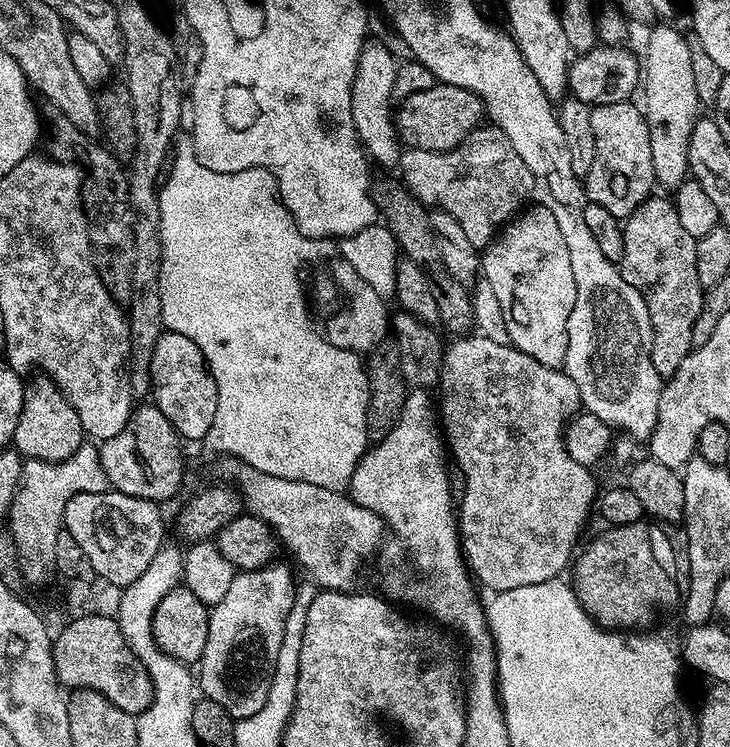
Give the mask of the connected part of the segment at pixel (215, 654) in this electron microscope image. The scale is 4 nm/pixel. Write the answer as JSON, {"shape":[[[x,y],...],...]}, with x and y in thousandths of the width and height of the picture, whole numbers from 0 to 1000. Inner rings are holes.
{"shape":[[[374,752],[364,760],[355,760],[347,766],[325,764],[315,779],[315,790],[310,790],[310,795],[304,799],[304,806],[289,810],[285,822],[285,853],[282,854],[282,870],[271,885],[271,896],[274,894],[274,905],[271,900],[271,910],[279,916],[286,916],[290,922],[282,926],[284,936],[299,940],[301,945],[308,948],[318,957],[319,965],[337,963],[345,956],[351,956],[353,950],[364,941],[367,921],[371,918],[373,905],[377,902],[377,888],[381,886],[382,870],[386,866],[388,850],[392,845],[393,823],[397,822],[399,813],[403,811],[404,793],[407,778],[400,778],[400,766],[389,755]]]}

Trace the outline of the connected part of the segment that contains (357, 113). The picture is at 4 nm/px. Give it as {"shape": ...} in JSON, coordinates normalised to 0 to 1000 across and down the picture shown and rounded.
{"shape":[[[500,58],[499,63],[493,66],[490,88],[482,111],[479,147],[485,158],[488,183],[493,186],[500,205],[514,218],[516,214],[526,228],[537,228],[547,221],[551,202],[551,189],[542,181],[537,126],[544,84],[544,76],[537,76],[537,70],[529,60]]]}

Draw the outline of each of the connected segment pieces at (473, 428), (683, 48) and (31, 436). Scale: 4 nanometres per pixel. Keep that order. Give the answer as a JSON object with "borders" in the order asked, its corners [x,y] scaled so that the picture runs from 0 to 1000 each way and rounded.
{"borders":[[[[659,447],[618,458],[603,487],[600,557],[618,612],[637,635],[636,668],[627,675],[633,743],[651,775],[675,794],[760,776],[779,759],[789,722],[819,669],[812,628],[789,618],[773,596],[774,577],[797,546],[792,517],[777,498],[748,490],[700,461],[678,459]]],[[[897,37],[888,48],[882,75],[879,70],[879,149],[890,174],[890,212],[896,217],[899,246],[925,254],[945,236],[945,182],[951,179],[951,169],[960,154],[962,135],[956,131],[951,104],[953,90],[940,48],[926,37]]],[[[45,502],[33,521],[30,554],[25,560],[25,576],[19,576],[16,594],[21,604],[41,616],[62,616],[78,621],[96,613],[116,592],[118,580],[112,565],[101,544],[89,533],[88,525],[68,505]]]]}

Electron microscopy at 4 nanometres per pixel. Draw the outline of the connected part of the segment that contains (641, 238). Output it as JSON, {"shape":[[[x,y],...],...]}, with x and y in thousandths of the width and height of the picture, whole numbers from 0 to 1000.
{"shape":[[[895,260],[881,268],[853,296],[855,308],[855,343],[847,351],[852,372],[874,388],[874,394],[885,404],[885,415],[890,420],[893,438],[893,483],[896,495],[907,506],[921,503],[934,490],[934,479],[940,479],[948,470],[951,431],[956,428],[963,415],[967,387],[956,378],[956,351],[953,349],[953,320],[936,305],[934,296],[929,293],[929,281],[919,266],[908,268],[903,260]]]}

